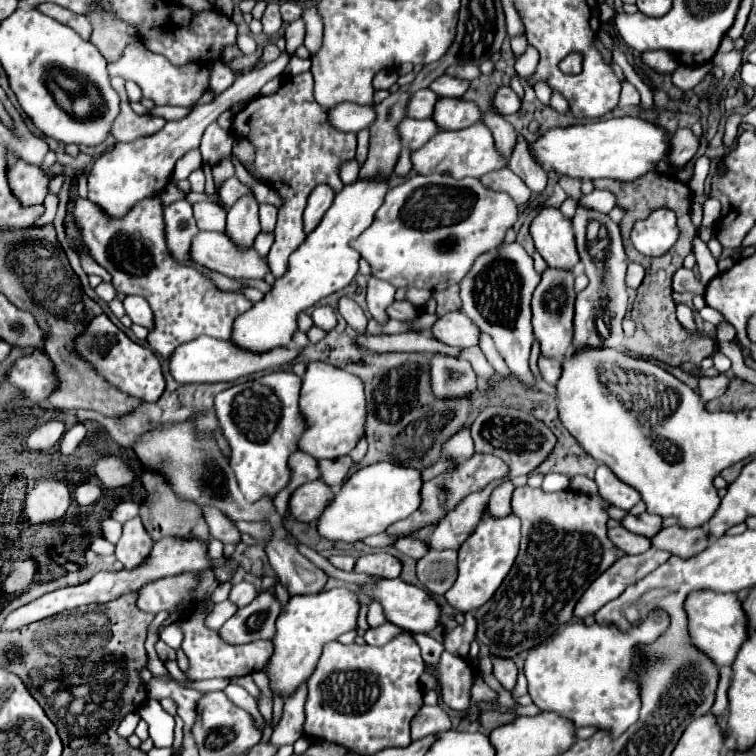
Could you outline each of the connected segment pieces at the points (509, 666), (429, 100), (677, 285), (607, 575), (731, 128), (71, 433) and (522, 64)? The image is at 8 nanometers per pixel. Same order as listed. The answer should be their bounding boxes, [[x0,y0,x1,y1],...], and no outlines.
[[490,656,518,690],[404,90,440,118],[672,268,704,294],[574,550,670,618],[724,114,742,146],[60,424,86,454],[514,46,538,78]]

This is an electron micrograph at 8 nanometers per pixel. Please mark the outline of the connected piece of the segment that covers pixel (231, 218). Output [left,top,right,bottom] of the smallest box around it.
[226,196,260,248]

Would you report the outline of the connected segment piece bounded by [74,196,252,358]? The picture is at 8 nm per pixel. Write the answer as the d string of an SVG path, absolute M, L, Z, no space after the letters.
M158 196L140 200L140 204L136 204L136 208L120 220L112 220L112 216L96 208L90 200L78 198L74 216L92 258L110 272L114 288L124 294L144 296L150 302L154 312L154 328L148 332L146 340L160 356L168 358L176 346L198 336L228 340L234 318L252 306L252 302L242 294L218 290L202 274L182 266L170 256L164 240L162 204Z

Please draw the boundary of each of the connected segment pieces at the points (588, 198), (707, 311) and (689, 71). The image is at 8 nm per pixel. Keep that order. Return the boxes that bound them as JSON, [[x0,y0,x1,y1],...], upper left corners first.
[[580,190,616,214],[699,306,724,326],[672,62,712,90]]

